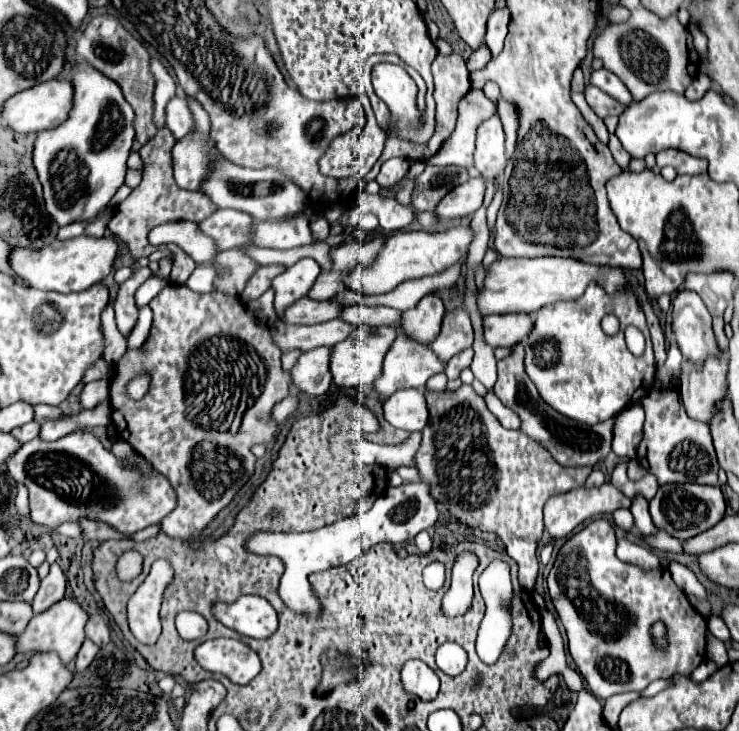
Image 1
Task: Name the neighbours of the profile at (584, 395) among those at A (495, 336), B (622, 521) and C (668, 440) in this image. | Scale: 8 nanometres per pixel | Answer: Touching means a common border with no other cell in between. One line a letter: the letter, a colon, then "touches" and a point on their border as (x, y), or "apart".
A: touches (528, 331)
B: apart
C: touches (646, 394)

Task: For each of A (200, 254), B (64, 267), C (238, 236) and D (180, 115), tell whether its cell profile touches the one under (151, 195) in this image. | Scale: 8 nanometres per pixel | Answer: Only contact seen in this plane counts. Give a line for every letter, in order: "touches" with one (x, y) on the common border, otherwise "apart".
A: touches (162, 224)
B: touches (116, 239)
C: touches (208, 215)
D: touches (171, 132)

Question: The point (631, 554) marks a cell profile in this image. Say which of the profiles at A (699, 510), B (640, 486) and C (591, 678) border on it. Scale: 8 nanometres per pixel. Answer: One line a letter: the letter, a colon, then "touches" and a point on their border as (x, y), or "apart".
A: apart
B: apart
C: touches (630, 562)

